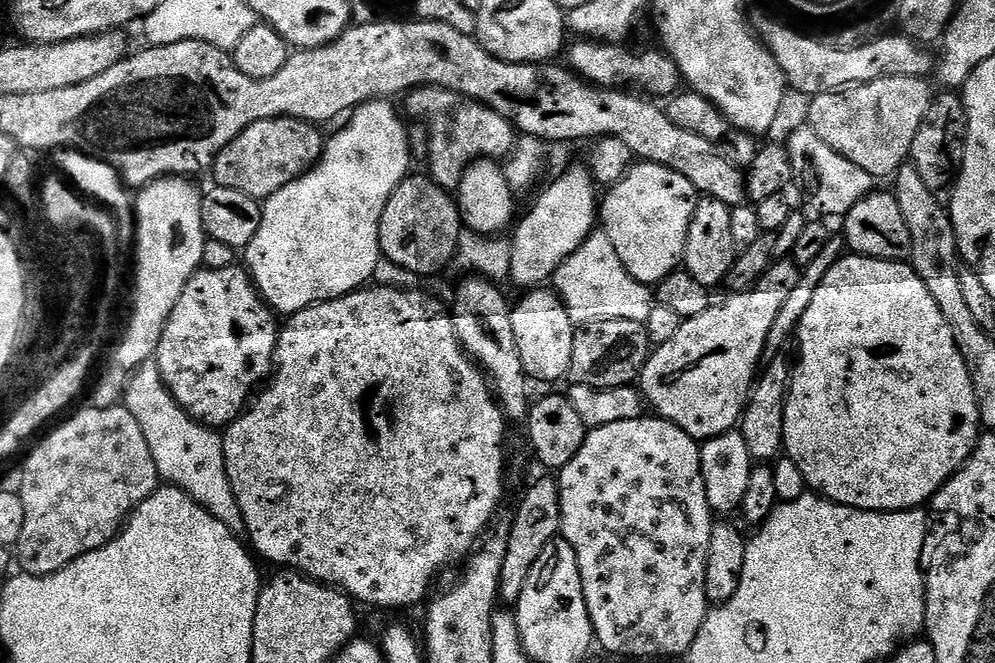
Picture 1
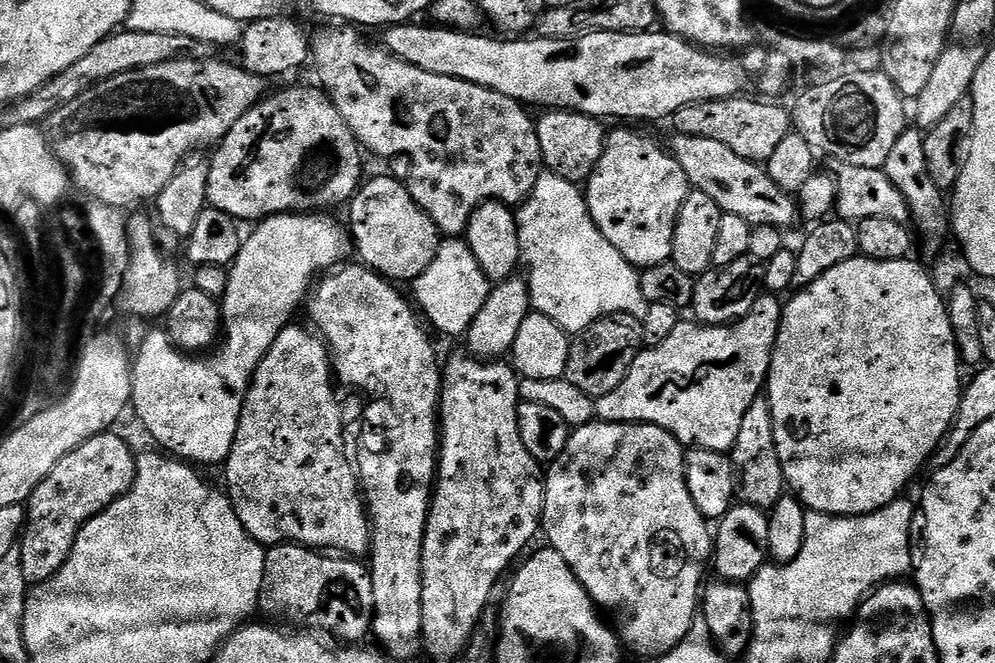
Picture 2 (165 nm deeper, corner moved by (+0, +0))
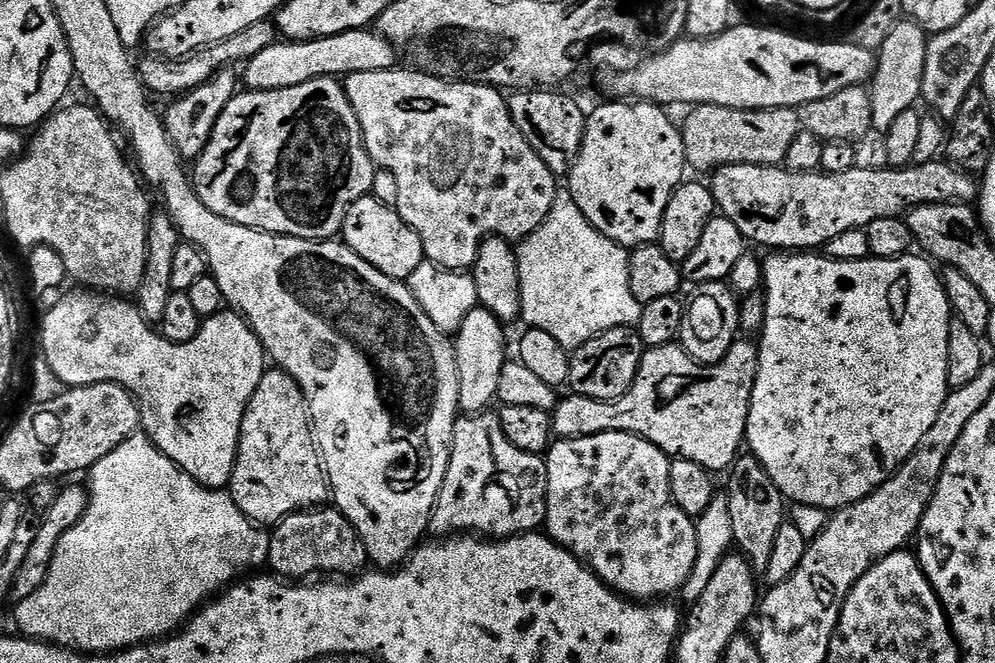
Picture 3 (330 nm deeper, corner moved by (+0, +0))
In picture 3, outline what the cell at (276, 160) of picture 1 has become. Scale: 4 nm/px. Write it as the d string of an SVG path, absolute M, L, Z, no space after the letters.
M327 76L326 78L314 78L310 82L302 82L300 86L286 86L280 90L266 90L254 92L241 91L222 110L210 138L206 142L206 150L196 157L194 167L191 169L190 179L192 187L196 189L198 198L214 214L234 222L238 226L250 226L260 232L273 232L275 236L293 236L303 240L330 240L341 235L346 210L358 198L369 195L374 186L374 178L378 171L376 163L370 158L370 154L364 145L364 135L358 126L358 118L354 114L354 106L350 106L350 98L344 93L344 85L339 79Z

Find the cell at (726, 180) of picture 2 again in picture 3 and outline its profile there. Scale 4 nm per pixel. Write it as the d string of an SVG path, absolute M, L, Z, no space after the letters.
M937 158L926 162L925 164L912 164L907 168L890 168L881 166L881 168L863 168L857 166L846 170L845 172L789 172L783 166L769 166L767 164L731 164L730 166L722 166L711 173L710 187L712 197L716 199L716 207L719 215L730 218L730 222L734 222L734 226L738 226L738 230L744 236L745 241L761 244L764 248L772 248L768 250L816 250L819 246L827 246L830 238L838 238L838 234L846 234L846 230L854 230L855 228L867 229L870 222L878 222L878 218L890 218L891 216L903 217L909 208L915 208L917 204L966 204L971 205L978 196L978 180L971 172L963 172L960 168L955 168L953 164L949 164L947 159Z

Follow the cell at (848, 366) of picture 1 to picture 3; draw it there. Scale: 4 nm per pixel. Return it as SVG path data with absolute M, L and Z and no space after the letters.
M772 254L769 260L763 261L764 277L762 279L762 291L765 298L765 322L764 327L758 333L758 366L756 367L756 381L752 386L752 397L748 403L748 425L744 431L746 437L746 448L751 455L766 470L766 474L770 474L770 478L774 482L774 486L778 486L778 490L784 495L785 501L791 502L793 505L805 504L806 506L814 506L825 510L839 510L856 504L862 498L866 498L870 493L888 481L895 472L898 471L901 464L906 462L906 458L910 458L910 454L914 454L914 450L918 446L918 442L922 442L922 438L928 431L930 426L934 426L934 422L938 419L938 410L942 410L942 406L946 402L949 394L948 386L948 343L950 342L950 326L954 319L952 304L948 300L948 291L944 289L944 281L939 271L935 272L933 261L925 258L923 255L909 254L899 256L893 260L878 260L869 258L866 260L833 260L827 254Z

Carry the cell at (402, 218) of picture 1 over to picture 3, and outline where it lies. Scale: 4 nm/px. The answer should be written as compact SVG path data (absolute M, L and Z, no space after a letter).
M371 194L358 198L350 206L350 210L346 210L342 242L347 248L354 250L358 258L370 262L370 266L382 270L382 274L401 282L408 281L414 270L418 270L418 266L426 260L422 238L414 234L414 230L406 224L393 205L383 204Z

